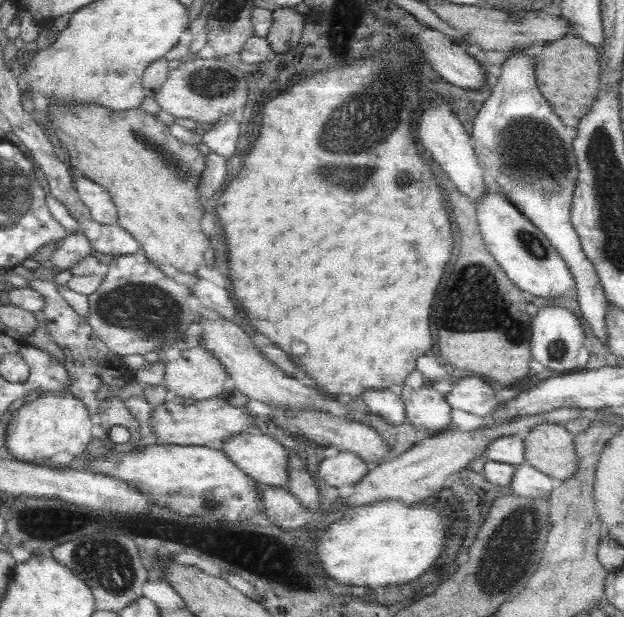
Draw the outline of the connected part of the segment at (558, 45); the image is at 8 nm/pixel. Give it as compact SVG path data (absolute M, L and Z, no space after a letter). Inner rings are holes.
M568 33L560 39L544 43L536 51L534 75L540 95L550 103L552 111L558 115L564 127L574 129L580 123L580 119L588 115L592 103L596 101L600 87L600 53L596 47Z

